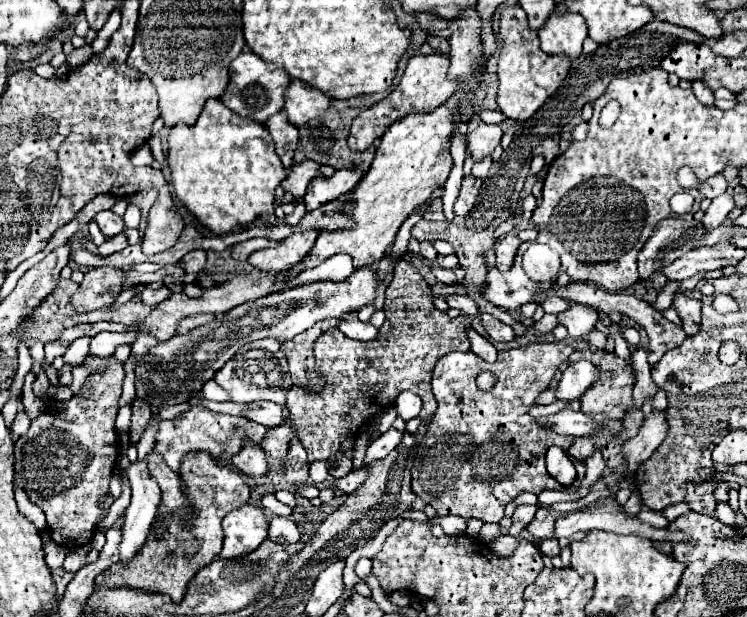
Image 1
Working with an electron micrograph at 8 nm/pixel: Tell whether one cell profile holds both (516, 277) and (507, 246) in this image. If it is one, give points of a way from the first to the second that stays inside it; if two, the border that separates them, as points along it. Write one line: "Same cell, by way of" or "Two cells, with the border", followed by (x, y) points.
Two cells, with the border (495, 268), (496, 272), (509, 271), (513, 267), (517, 251), (521, 243), (523, 242)

